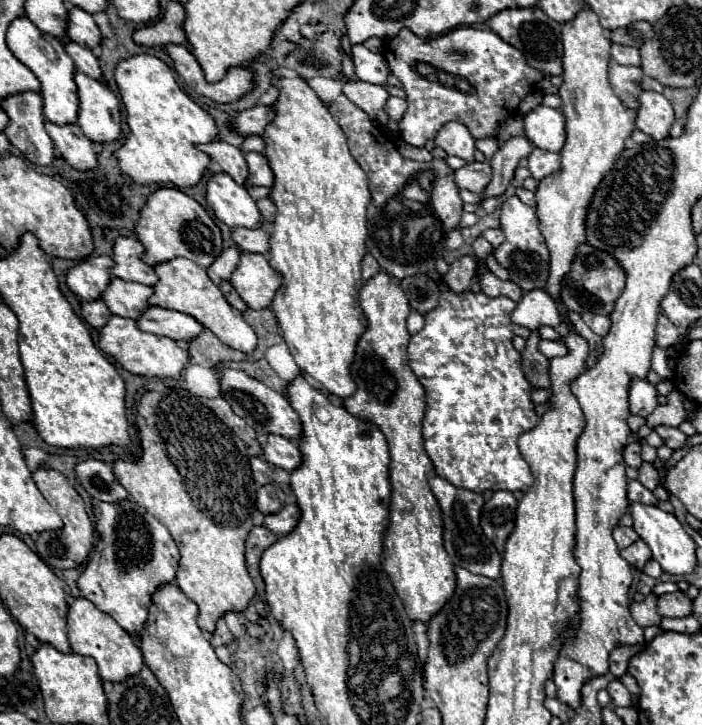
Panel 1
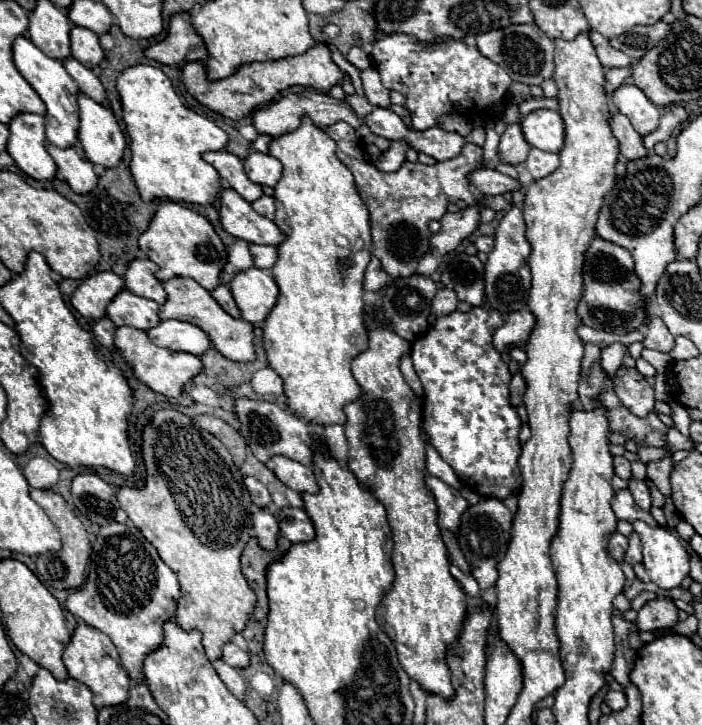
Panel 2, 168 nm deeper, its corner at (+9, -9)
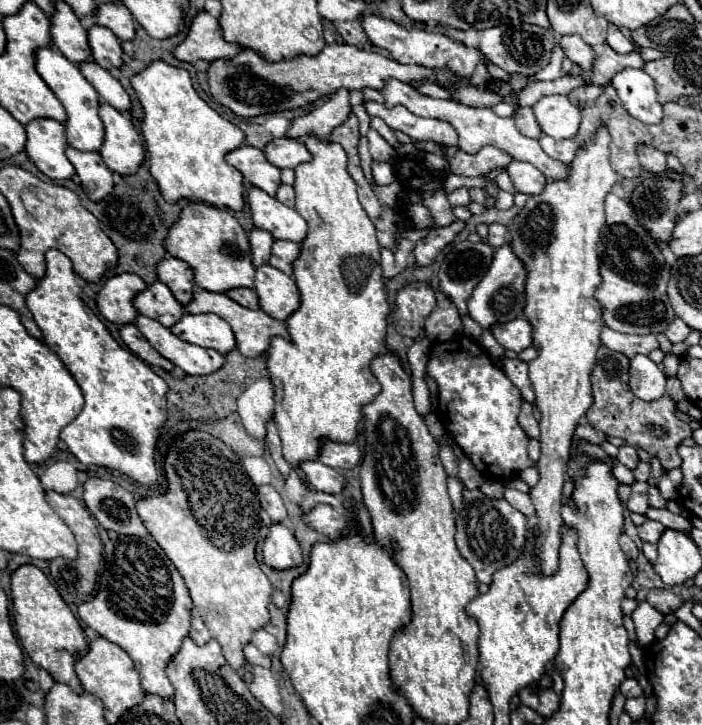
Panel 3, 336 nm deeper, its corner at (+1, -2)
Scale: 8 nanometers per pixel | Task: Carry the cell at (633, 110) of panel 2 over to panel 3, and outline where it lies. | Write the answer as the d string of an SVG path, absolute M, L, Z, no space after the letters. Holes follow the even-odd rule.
M622 69L612 77L612 87L616 89L624 109L640 119L642 123L660 123L662 105L658 103L658 93L654 79L644 73L644 69Z

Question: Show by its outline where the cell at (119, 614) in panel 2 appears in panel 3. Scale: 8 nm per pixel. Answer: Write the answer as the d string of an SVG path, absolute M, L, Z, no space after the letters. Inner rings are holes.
M116 535L104 549L104 573L100 575L98 591L88 603L78 607L78 615L100 637L116 643L130 655L146 693L174 699L166 667L190 631L192 599L184 579L152 535Z

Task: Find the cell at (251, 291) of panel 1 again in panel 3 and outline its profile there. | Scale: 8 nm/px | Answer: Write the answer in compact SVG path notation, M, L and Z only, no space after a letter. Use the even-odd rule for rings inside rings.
M272 265L256 269L256 287L260 309L274 319L286 321L300 307L296 281Z

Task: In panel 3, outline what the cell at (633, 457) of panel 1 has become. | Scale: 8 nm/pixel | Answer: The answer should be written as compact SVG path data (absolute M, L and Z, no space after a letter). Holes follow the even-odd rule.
M622 445L620 449L618 449L618 457L616 457L622 465L626 465L630 471L632 469L636 469L636 465L638 465L638 455L636 455L636 449L634 447L628 447L628 445Z

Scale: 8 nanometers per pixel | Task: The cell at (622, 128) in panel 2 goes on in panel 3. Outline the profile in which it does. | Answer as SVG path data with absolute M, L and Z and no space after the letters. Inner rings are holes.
M642 145L642 147L638 149L638 157L640 157L642 169L648 171L648 173L652 173L652 175L664 175L664 173L668 171L664 153L660 153L660 151L654 149L654 147Z

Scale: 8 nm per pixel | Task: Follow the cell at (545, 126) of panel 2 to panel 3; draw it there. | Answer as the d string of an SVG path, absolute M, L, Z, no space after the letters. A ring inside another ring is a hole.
M546 95L534 105L542 131L554 139L572 139L580 127L580 109L566 95Z

